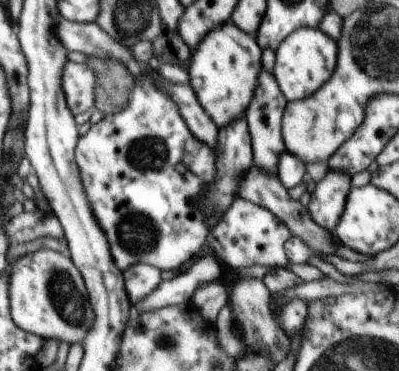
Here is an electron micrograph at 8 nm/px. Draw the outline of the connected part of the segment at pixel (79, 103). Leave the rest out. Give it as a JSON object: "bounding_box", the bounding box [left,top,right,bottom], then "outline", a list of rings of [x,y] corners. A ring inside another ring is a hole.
{"bounding_box":[63,61,97,116],"outline":[[[68,61],[63,70],[63,91],[76,116],[95,106],[97,74],[89,66]]]}

